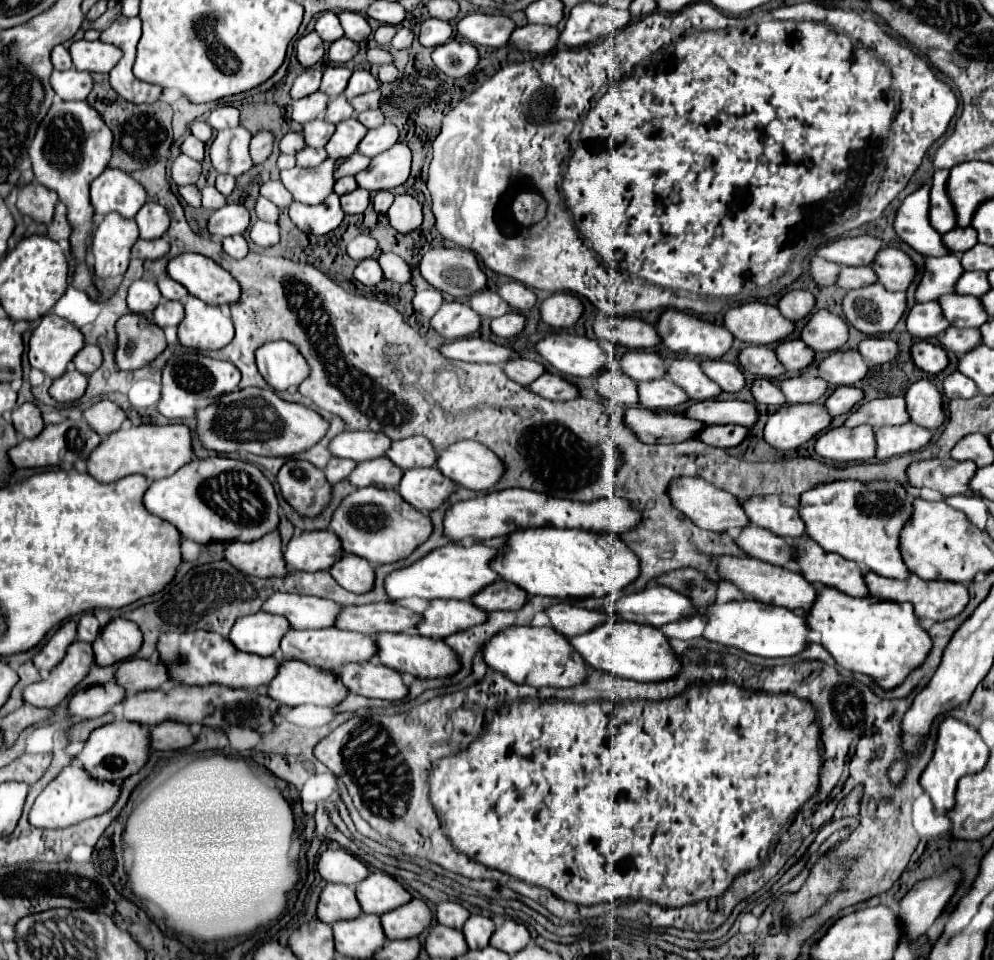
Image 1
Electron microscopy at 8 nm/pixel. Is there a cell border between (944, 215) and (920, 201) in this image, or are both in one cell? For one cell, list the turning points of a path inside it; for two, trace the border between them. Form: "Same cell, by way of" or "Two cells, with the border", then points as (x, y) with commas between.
Two cells, with the border (930, 182), (930, 222), (932, 223), (932, 226), (936, 230), (938, 230), (940, 234), (943, 235)

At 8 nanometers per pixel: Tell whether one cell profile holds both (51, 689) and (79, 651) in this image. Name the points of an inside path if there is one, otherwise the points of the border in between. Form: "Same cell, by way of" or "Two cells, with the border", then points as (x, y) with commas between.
Same cell, by way of (72, 672)

